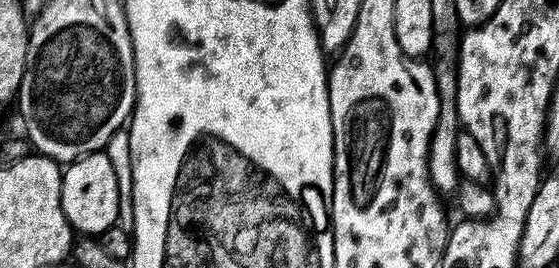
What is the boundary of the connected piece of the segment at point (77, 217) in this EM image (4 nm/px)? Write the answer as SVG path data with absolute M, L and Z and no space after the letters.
M104 151L93 152L68 165L61 177L61 201L63 214L67 214L67 222L73 227L74 233L97 238L102 232L114 227L121 214L119 182L115 182L115 166L111 166L108 154Z

